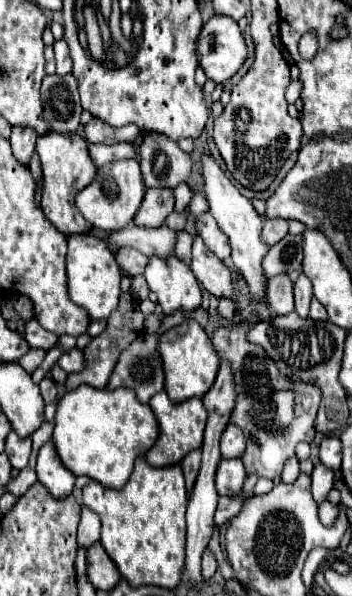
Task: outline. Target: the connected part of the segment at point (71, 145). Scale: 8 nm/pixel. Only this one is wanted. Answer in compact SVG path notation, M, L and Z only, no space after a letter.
M44 133L38 137L36 147L40 161L42 161L42 173L44 173L44 189L42 189L42 211L50 223L54 223L64 235L70 233L86 233L90 229L90 223L84 221L82 213L74 205L74 197L78 191L82 191L86 185L94 181L98 175L98 167L90 161L88 143L86 139L78 137L76 133L60 135L60 133Z

